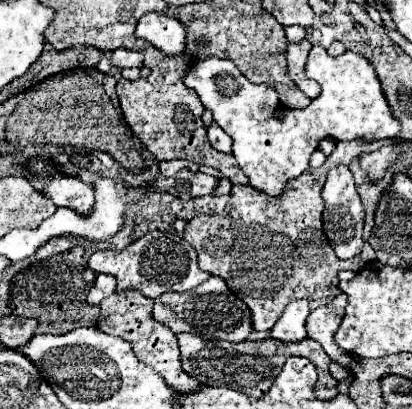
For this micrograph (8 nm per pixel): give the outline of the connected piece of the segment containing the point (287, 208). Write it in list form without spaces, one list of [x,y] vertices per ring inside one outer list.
[[[362,139],[352,141],[339,141],[332,155],[326,159],[326,163],[318,169],[310,167],[302,173],[302,177],[296,177],[288,181],[284,187],[284,193],[280,197],[268,197],[260,193],[260,189],[252,187],[232,187],[230,201],[226,209],[218,215],[198,215],[192,221],[188,221],[184,239],[194,245],[198,253],[198,265],[202,271],[208,271],[212,275],[218,275],[226,281],[226,285],[248,305],[252,313],[252,325],[254,331],[270,331],[274,323],[280,319],[282,309],[294,301],[294,299],[322,299],[322,297],[336,297],[340,293],[340,279],[338,273],[344,269],[360,269],[364,263],[360,257],[354,257],[350,261],[342,261],[336,257],[334,249],[328,245],[328,239],[322,231],[322,211],[324,201],[320,197],[326,173],[332,165],[344,163],[349,165],[360,151],[376,151],[382,146],[395,144],[395,139],[383,139],[366,143]]]

